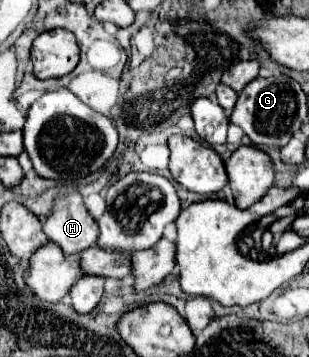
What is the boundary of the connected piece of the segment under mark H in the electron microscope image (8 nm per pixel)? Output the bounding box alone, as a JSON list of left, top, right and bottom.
[44,192,98,254]

